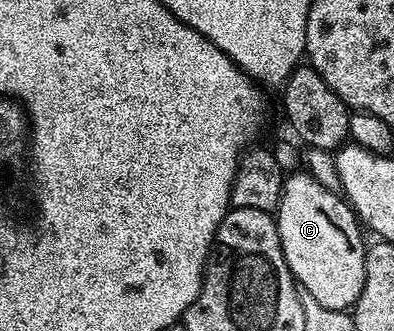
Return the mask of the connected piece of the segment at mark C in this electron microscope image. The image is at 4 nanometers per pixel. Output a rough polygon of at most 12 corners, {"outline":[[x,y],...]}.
{"outline":[[301,170],[276,219],[299,289],[330,312],[364,290],[349,203]]}

